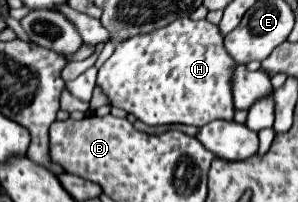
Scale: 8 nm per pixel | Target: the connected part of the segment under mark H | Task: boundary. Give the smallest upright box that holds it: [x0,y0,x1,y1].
[98,17,236,127]

